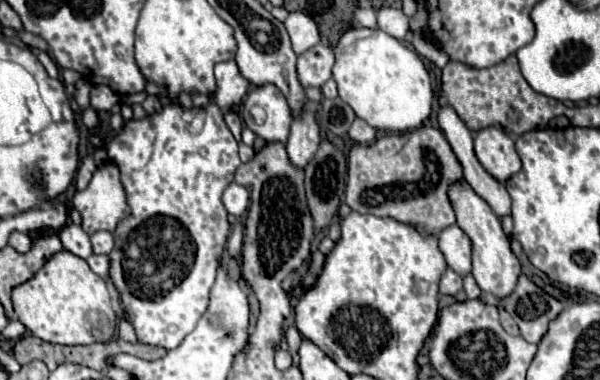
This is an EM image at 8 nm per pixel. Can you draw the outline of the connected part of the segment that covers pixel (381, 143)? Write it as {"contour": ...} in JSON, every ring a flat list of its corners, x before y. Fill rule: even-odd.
{"contour":[[422,126,404,134,386,134,370,146,354,146,348,156,344,202,358,214,392,218,416,228,422,236,432,236,456,224,448,188,462,178,462,166,444,134]]}

